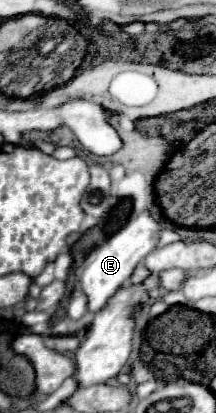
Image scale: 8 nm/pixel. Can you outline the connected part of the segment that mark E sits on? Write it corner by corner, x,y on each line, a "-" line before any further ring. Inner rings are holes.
145,211
139,217
130,219
122,229
87,255
85,263
77,271
77,283
87,297
87,311
101,311
107,305
107,301
115,295
115,291
123,287
123,283
130,281
135,267
157,247
159,233
161,225

